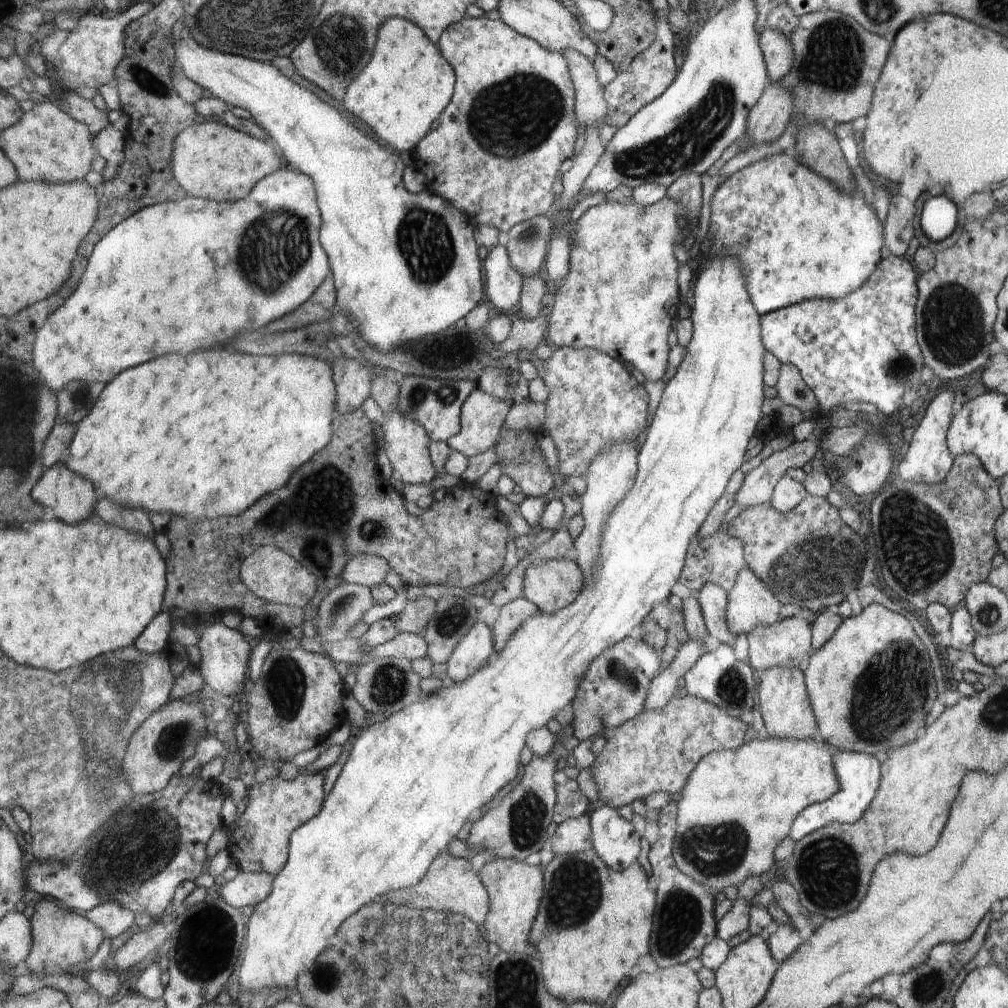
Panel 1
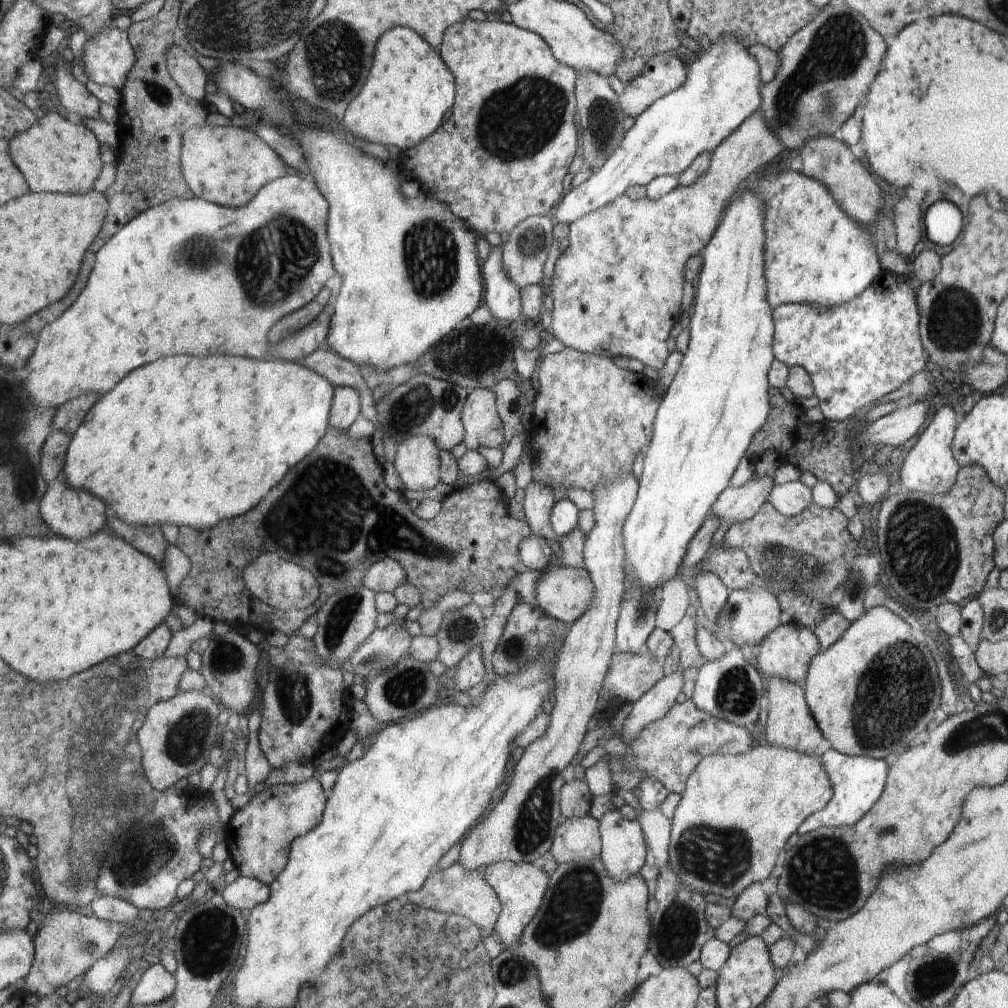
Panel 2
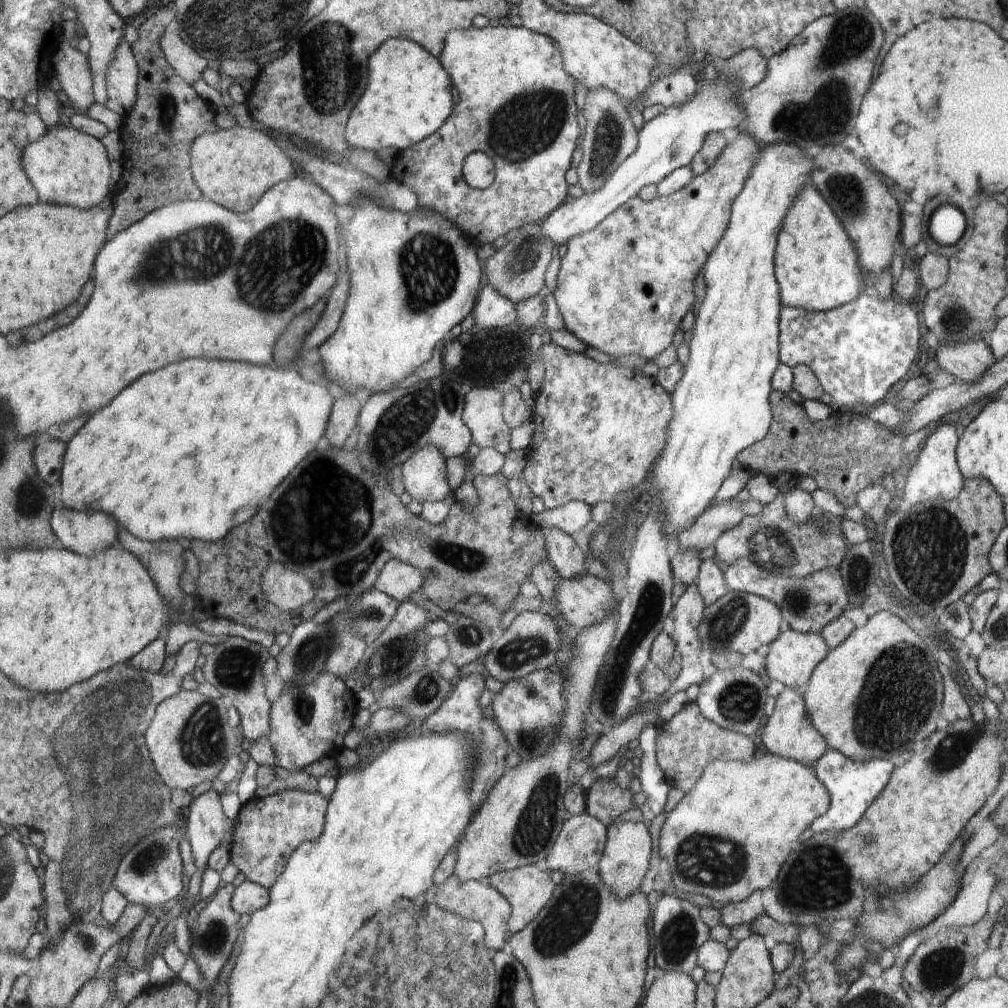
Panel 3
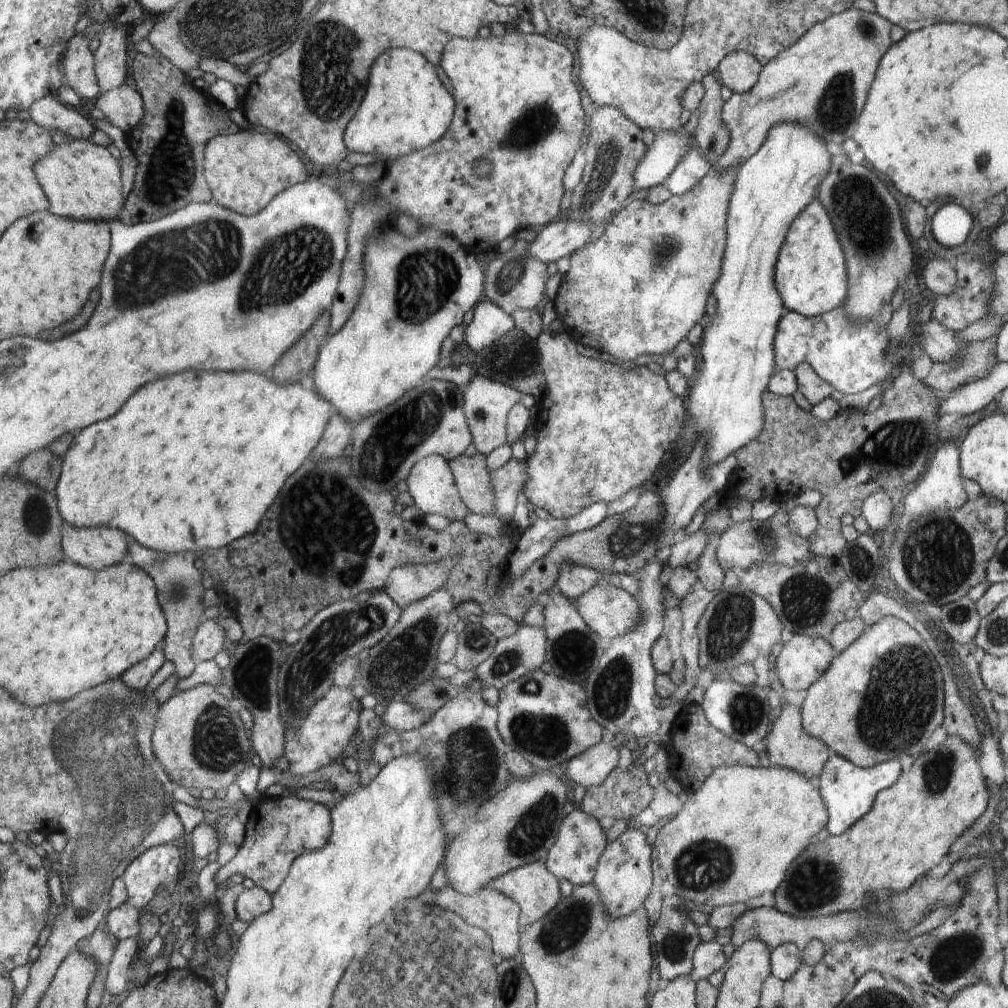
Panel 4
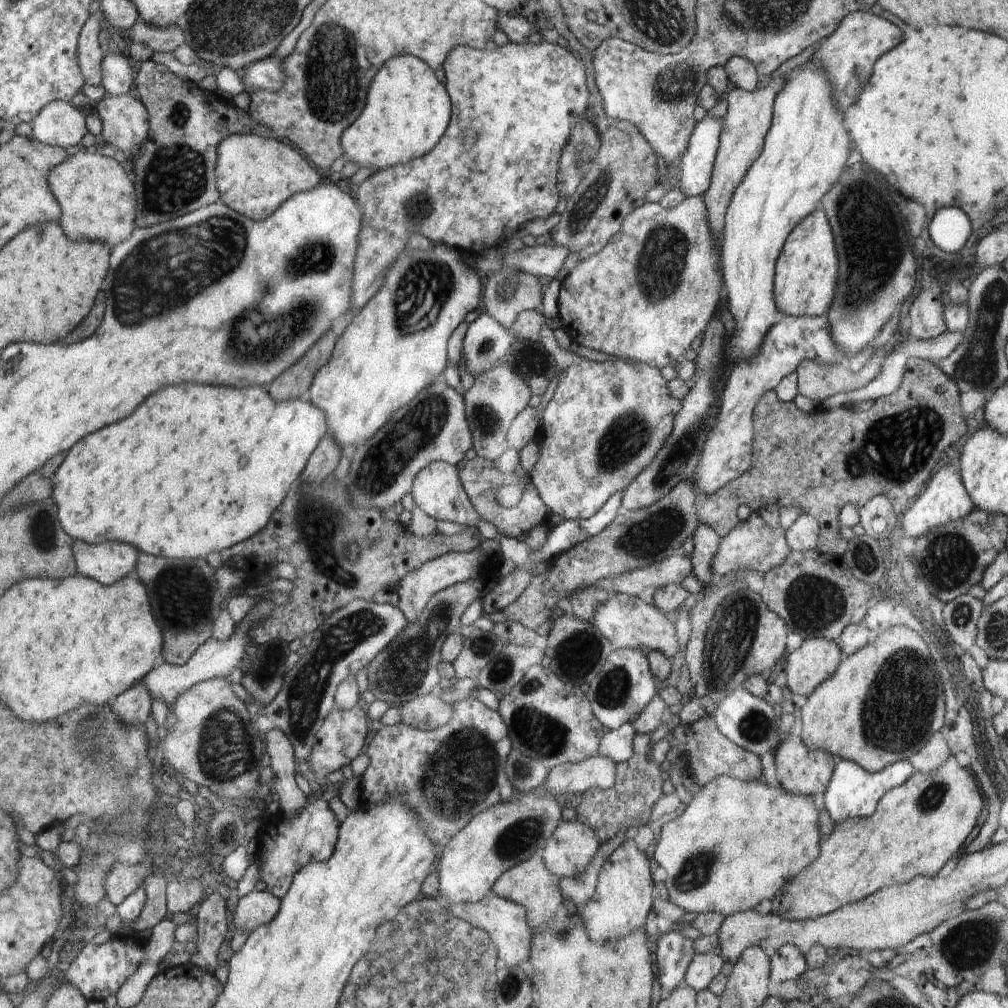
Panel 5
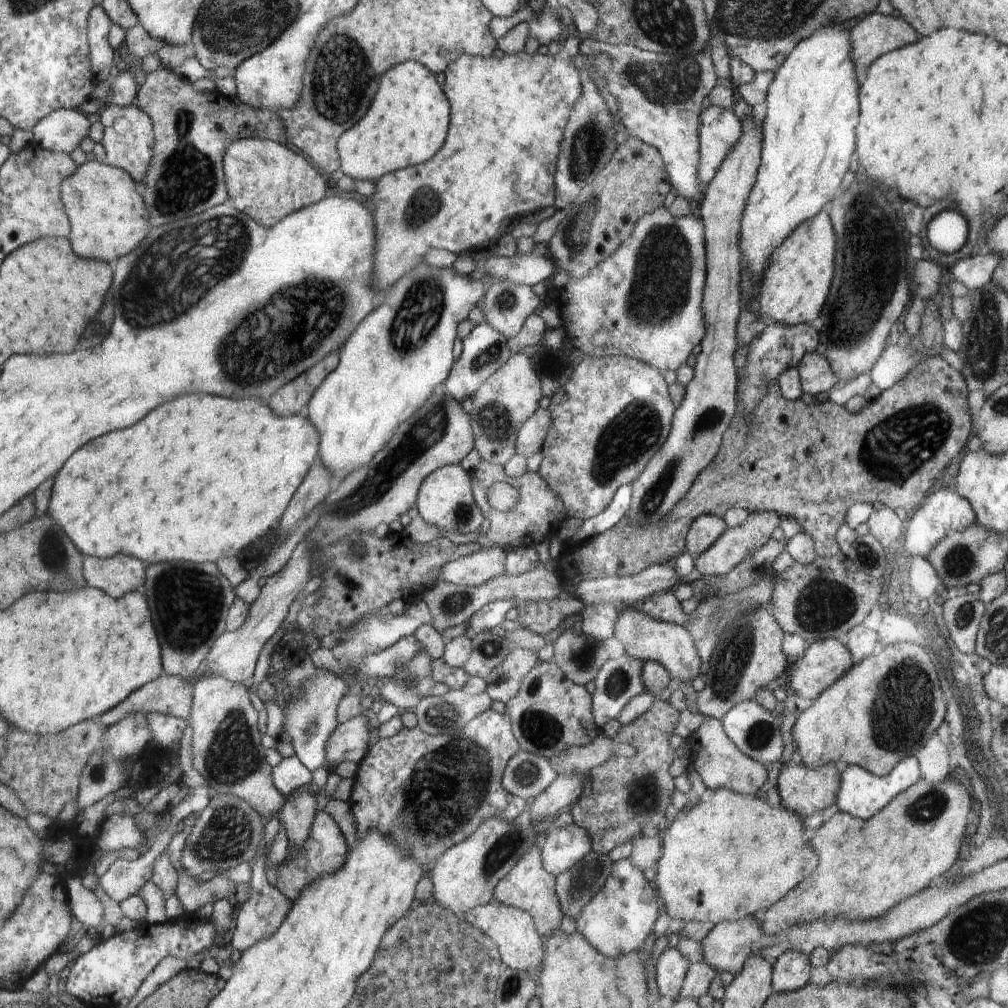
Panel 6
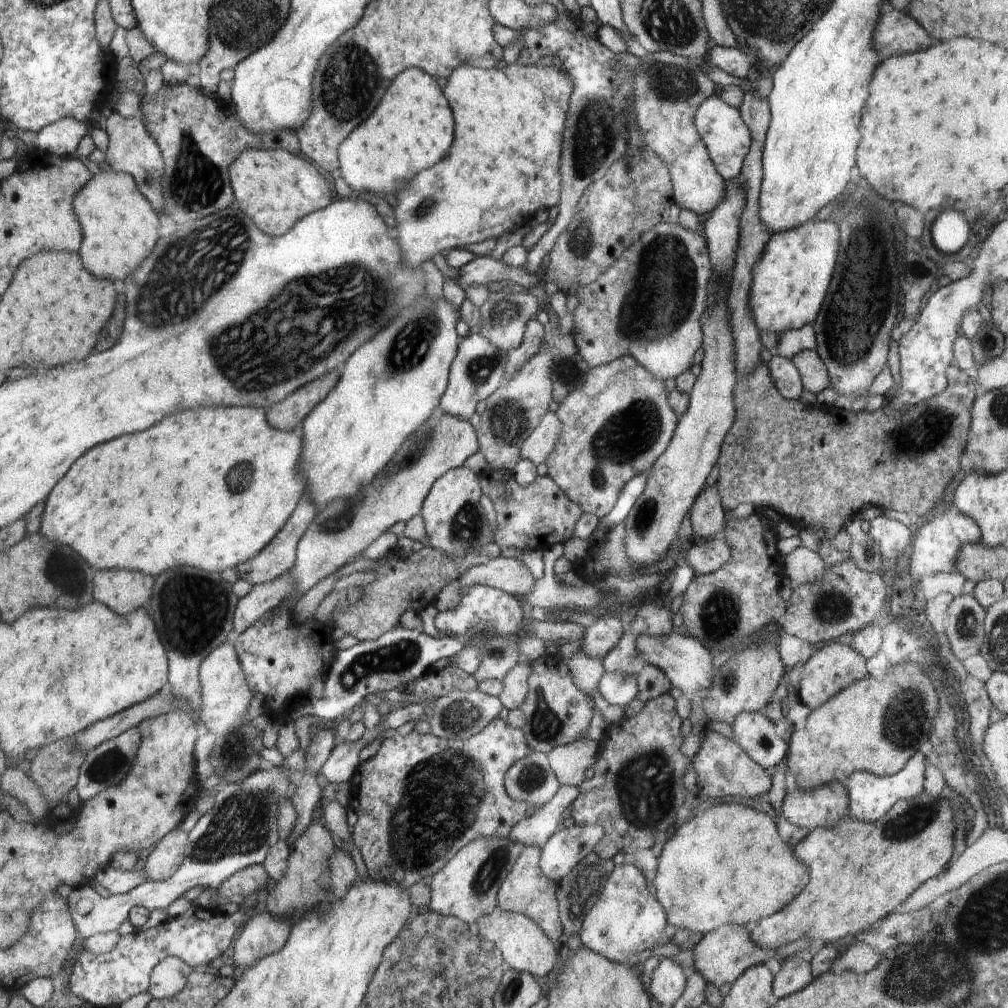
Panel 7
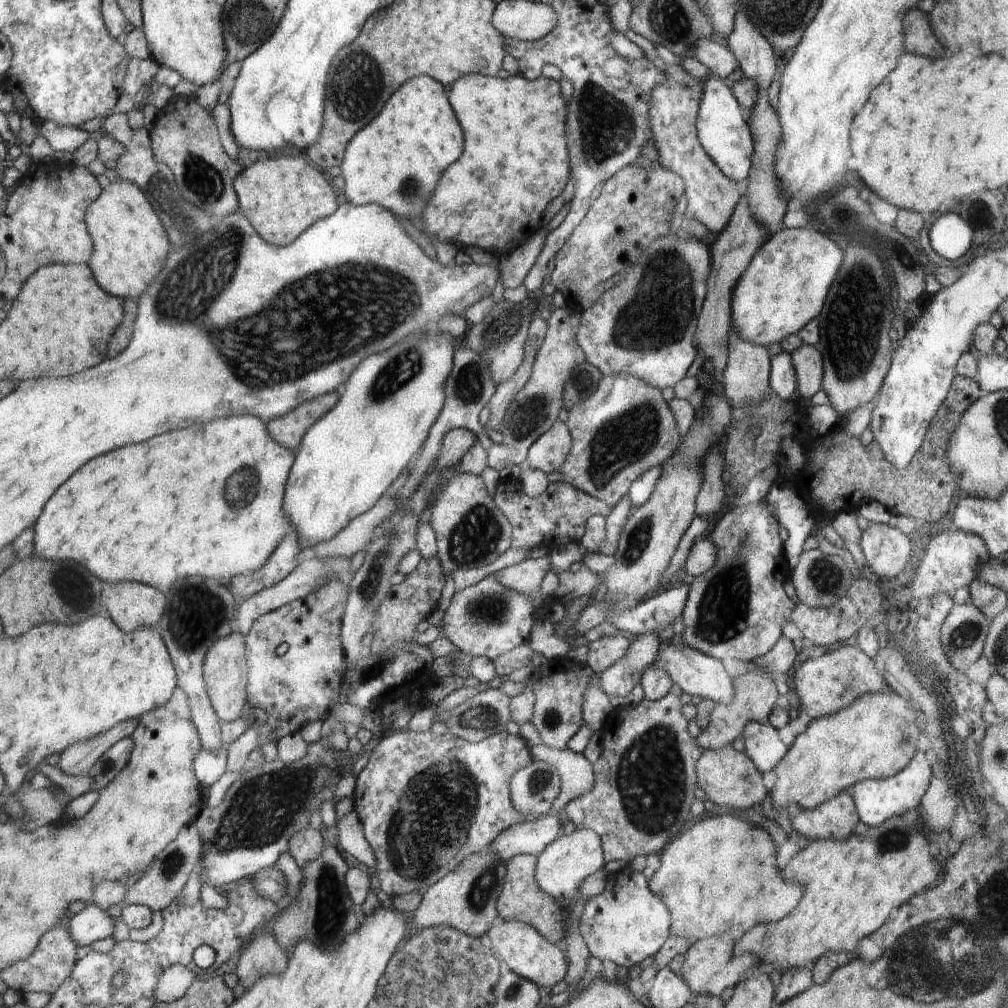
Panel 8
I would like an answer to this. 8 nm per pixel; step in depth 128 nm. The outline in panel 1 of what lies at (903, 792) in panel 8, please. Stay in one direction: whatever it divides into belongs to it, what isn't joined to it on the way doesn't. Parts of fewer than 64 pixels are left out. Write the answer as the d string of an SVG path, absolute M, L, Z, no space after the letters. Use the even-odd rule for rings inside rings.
M837 750L834 754L834 766L836 767L837 779L840 783L840 792L834 794L824 802L810 805L804 813L798 814L794 821L790 838L796 842L801 841L804 836L828 825L835 823L855 823L862 818L870 802L878 792L880 786L880 762L875 755L866 753L850 752L849 750Z

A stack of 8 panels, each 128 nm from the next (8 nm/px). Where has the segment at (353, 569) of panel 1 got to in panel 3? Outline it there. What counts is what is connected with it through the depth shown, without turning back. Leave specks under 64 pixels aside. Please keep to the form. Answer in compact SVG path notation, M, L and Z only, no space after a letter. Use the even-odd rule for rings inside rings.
M393 559L385 565L377 584L372 588L388 594L399 603L408 600L409 596L422 591L425 586L425 572L417 567Z

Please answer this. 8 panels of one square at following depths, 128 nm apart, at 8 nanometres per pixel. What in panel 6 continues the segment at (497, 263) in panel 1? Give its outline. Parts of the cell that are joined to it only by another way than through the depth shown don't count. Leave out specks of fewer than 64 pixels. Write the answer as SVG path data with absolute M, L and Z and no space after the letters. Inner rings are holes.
M485 320L474 325L474 328L462 339L461 355L445 386L446 392L458 402L463 402L467 398L471 399L478 388L514 354L509 347L507 338L504 338L501 332L496 332Z

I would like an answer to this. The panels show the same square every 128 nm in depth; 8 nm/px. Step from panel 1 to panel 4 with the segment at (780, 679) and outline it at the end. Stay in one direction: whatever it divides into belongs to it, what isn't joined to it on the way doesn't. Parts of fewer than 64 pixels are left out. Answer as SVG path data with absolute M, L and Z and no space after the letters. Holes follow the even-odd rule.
M788 703L778 710L774 721L774 730L770 732L769 741L766 742L766 746L769 747L765 756L766 763L776 768L797 770L800 774L805 774L806 778L820 777L822 770L825 769L830 760L832 752L830 752L825 742L814 738L805 730L801 708Z

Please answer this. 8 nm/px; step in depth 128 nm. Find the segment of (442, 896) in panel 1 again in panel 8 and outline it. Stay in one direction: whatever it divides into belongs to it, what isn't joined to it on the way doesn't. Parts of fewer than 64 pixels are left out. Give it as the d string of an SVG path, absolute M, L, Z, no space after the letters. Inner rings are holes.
M520 921L502 922L493 926L488 932L492 942L491 950L501 957L507 970L515 972L518 976L531 980L537 987L551 987L564 978L566 974L566 958L560 948L556 948L535 927Z

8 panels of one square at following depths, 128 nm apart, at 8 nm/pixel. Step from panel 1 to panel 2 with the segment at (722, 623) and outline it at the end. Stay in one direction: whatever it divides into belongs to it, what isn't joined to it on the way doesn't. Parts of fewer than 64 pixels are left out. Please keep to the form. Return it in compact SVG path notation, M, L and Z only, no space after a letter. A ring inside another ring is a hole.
M701 572L697 575L693 575L693 578L689 579L697 592L699 603L704 610L704 614L711 622L711 629L714 628L713 624L716 623L716 618L722 606L726 604L729 596L729 588L724 586L724 582L712 574L712 572Z

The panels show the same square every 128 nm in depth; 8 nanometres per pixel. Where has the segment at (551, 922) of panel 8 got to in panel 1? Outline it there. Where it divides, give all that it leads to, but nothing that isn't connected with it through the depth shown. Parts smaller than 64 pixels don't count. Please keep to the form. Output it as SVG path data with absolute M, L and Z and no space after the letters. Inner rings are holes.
M491 857L484 863L479 874L491 899L491 912L483 924L490 944L498 944L502 952L537 956L529 934L537 913L540 912L538 904L543 895L542 872L535 865L524 864L524 861Z

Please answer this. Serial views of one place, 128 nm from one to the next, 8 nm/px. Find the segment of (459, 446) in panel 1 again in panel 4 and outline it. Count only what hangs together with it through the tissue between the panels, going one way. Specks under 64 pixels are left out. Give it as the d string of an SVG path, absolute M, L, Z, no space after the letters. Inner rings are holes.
M476 375L466 389L466 414L470 414L470 430L474 430L474 446L478 453L488 456L508 442L508 416L521 404L524 394L508 383Z

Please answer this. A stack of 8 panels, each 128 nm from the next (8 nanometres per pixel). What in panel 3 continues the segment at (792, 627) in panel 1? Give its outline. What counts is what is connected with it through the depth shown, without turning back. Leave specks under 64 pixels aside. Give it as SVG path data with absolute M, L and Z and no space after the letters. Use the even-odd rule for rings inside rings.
M788 629L782 632L776 642L771 642L770 652L765 659L764 675L769 680L778 680L785 687L803 691L813 676L814 669L821 664L829 654L829 646L819 633L803 633Z

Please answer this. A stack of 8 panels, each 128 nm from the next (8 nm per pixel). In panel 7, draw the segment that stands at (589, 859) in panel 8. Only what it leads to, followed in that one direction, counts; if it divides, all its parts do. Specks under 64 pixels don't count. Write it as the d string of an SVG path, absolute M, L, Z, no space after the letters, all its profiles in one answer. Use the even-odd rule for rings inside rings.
M590 825L560 827L541 848L541 869L546 878L559 883L580 860L584 860L597 845L605 832L601 826Z

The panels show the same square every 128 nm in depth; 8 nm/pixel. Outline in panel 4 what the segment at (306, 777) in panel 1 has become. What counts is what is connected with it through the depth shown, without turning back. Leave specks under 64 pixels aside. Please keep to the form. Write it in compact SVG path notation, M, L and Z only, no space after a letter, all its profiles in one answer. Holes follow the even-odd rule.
M270 797L260 799L254 808L248 808L246 820L244 823L244 831L246 832L246 842L242 844L237 855L227 862L218 874L218 884L226 886L232 874L242 874L246 878L250 878L256 886L262 890L269 891L271 895L277 892L285 882L285 878L289 876L289 870L293 866L293 862L305 853L306 850L322 850L324 846L329 844L330 837L333 834L333 824L331 812L327 806L315 803L308 799L300 797Z

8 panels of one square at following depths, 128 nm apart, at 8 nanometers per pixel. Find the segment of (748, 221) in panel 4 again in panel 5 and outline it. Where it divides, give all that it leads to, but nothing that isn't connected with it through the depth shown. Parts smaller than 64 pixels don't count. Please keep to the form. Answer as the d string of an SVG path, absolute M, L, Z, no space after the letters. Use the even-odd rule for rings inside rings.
M808 60L788 72L784 80L785 88L777 96L772 128L765 138L764 150L746 173L745 180L736 188L725 216L720 267L724 295L728 298L728 307L736 322L734 335L730 337L730 346L727 346L728 366L724 368L725 373L728 373L736 362L748 362L756 358L762 342L776 321L777 313L780 312L774 304L776 258L780 256L788 234L803 218L808 217L810 212L814 212L818 200L838 180L850 154L848 132L842 126L840 112L834 108L838 104L837 88L830 82L830 72L826 70L826 66Z

